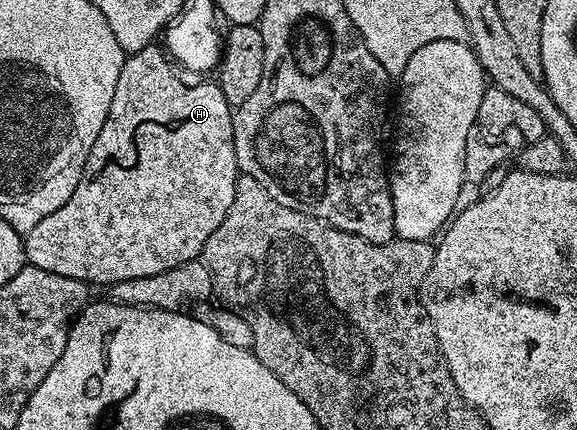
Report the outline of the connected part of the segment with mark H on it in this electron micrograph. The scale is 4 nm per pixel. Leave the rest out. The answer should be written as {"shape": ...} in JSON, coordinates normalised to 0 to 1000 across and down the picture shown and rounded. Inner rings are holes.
{"shape":[[[269,105],[248,109],[215,135],[213,158],[203,179],[203,207],[196,207],[196,244],[189,244],[189,272],[182,272],[182,291],[175,291],[175,309],[168,309],[168,328],[161,328],[161,347],[154,347],[144,409],[133,440],[127,440],[127,458],[120,458],[120,467],[113,467],[99,495],[71,505],[71,514],[64,514],[64,523],[43,542],[40,577],[47,591],[45,609],[52,619],[78,626],[78,635],[139,649],[153,663],[191,663],[203,653],[231,653],[231,644],[265,644],[265,635],[286,635],[286,626],[300,626],[326,612],[329,602],[345,602],[369,533],[390,514],[390,495],[397,495],[397,477],[404,477],[404,449],[418,405],[404,347],[404,251],[390,235],[390,216],[383,216],[378,191],[338,193],[333,202],[315,193],[296,158],[298,140],[272,112]]]}

